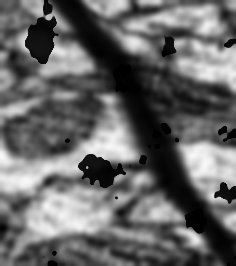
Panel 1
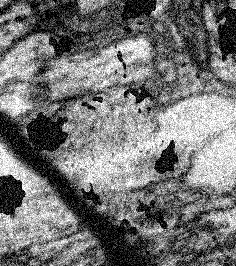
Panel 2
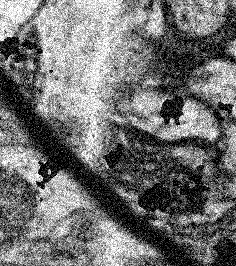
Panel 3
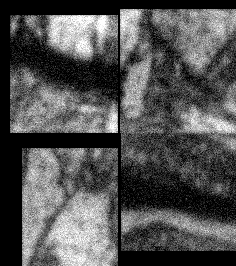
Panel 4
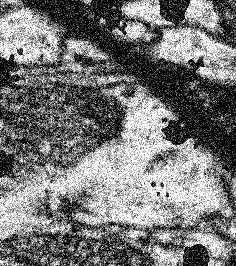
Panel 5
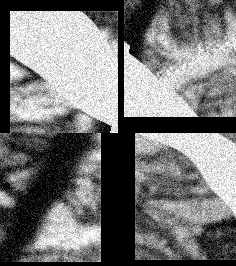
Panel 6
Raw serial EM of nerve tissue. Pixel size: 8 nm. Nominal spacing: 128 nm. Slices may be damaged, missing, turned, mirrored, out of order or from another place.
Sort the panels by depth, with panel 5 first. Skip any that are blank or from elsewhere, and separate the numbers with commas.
5, 1, 2, 6, 3, 4

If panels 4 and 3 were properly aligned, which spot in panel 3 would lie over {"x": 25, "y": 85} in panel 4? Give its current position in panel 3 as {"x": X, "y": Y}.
{"x": 27, "y": 208}

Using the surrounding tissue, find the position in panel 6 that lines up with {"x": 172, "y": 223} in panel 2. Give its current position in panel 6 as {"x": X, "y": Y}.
{"x": 176, "y": 202}

